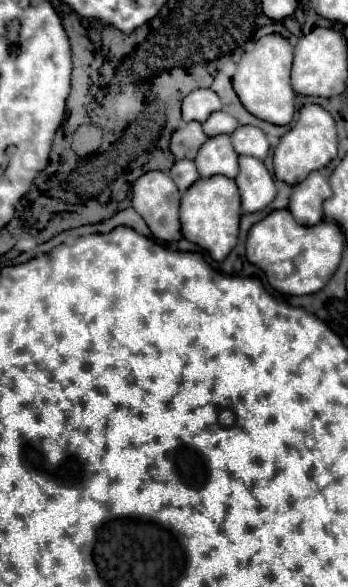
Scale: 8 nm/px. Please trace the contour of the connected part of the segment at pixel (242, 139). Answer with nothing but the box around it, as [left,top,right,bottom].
[231,126,269,160]

